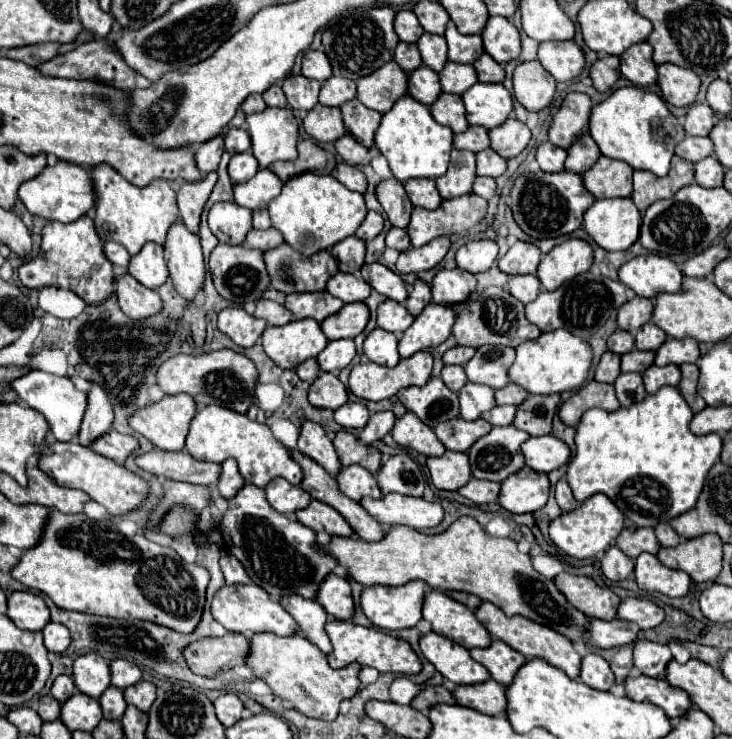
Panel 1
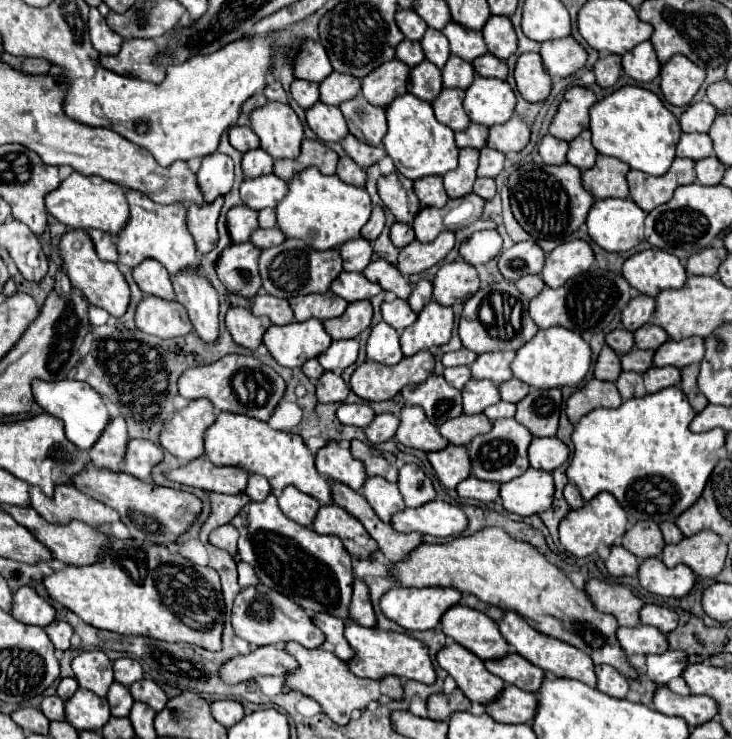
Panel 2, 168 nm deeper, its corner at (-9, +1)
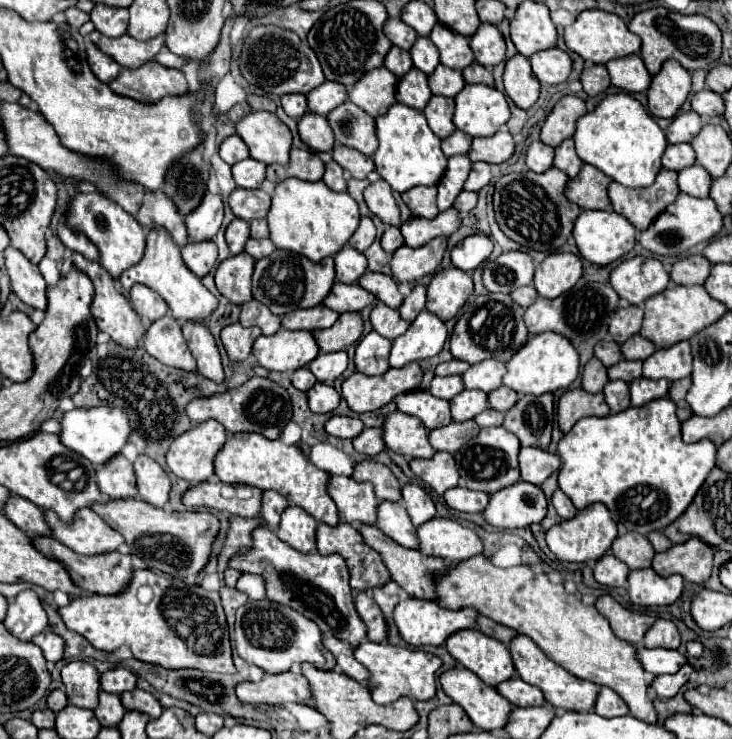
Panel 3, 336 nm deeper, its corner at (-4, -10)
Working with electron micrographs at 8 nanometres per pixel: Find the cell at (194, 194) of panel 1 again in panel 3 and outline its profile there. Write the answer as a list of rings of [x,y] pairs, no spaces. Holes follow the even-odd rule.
[[[201,241],[201,243],[187,243],[181,249],[181,257],[189,271],[193,271],[199,279],[203,279],[217,261],[217,245],[213,241]]]

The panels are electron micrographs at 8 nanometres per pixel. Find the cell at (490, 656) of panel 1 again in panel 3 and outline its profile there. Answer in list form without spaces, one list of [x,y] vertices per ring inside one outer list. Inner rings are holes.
[[[513,677],[509,681],[503,681],[497,691],[507,697],[515,707],[533,707],[533,705],[543,705],[543,693],[539,687],[533,687],[525,683],[519,677]]]

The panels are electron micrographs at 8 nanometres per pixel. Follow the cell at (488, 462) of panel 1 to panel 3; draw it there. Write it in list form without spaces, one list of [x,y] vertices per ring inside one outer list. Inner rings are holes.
[[[503,427],[481,429],[477,437],[469,439],[469,443],[465,443],[465,447],[461,447],[455,453],[455,461],[457,461],[457,469],[459,469],[459,477],[461,477],[459,485],[493,495],[499,489],[517,483],[519,481],[519,463],[517,463],[519,449],[521,449],[521,445],[519,445],[517,437],[513,433],[509,433],[507,429],[503,429]]]

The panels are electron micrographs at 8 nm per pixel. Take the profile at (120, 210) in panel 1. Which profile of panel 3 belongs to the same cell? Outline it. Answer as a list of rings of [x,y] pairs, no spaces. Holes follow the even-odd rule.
[[[155,227],[155,229],[149,229],[149,235],[147,235],[147,249],[145,249],[145,255],[141,259],[141,263],[137,263],[135,267],[127,269],[121,279],[119,279],[121,287],[125,291],[129,291],[135,283],[141,283],[153,291],[157,291],[165,303],[169,305],[171,309],[171,315],[185,323],[185,321],[193,321],[193,323],[205,323],[213,311],[217,309],[219,301],[215,295],[211,295],[201,279],[197,279],[183,263],[181,255],[179,255],[179,247],[173,245],[173,239],[169,237],[169,233],[163,229],[163,227]]]

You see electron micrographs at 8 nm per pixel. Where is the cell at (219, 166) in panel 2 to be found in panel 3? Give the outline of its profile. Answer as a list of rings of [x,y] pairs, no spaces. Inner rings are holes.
[[[207,191],[201,205],[185,217],[185,225],[189,231],[189,241],[209,241],[215,239],[223,221],[223,203],[221,195],[215,191]]]

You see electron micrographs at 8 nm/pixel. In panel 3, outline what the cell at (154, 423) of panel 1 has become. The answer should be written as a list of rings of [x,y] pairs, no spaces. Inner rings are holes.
[[[209,419],[179,435],[167,451],[167,467],[189,483],[203,483],[215,475],[213,459],[225,445],[227,431],[221,423]]]

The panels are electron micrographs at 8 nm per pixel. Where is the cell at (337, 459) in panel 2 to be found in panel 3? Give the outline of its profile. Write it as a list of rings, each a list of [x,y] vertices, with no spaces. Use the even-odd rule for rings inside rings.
[[[331,477],[329,495],[337,503],[345,523],[351,525],[375,525],[379,499],[375,497],[371,483],[357,483],[351,477]]]

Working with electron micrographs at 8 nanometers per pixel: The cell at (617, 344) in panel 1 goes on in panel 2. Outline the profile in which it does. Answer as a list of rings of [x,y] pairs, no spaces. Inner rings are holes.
[[[612,330],[608,336],[606,336],[606,344],[618,352],[620,356],[624,356],[626,352],[630,352],[634,348],[634,334],[628,332],[628,330]]]

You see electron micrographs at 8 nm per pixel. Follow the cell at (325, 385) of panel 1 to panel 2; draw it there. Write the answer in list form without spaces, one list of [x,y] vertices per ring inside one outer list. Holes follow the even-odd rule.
[[[324,372],[316,384],[316,396],[322,404],[332,404],[332,402],[342,404],[348,394],[350,394],[350,388],[336,372]]]

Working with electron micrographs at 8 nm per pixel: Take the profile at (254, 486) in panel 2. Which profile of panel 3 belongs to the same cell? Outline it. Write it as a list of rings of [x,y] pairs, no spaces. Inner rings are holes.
[[[265,491],[263,495],[263,519],[265,523],[275,531],[277,525],[279,525],[279,519],[281,519],[281,511],[285,511],[285,507],[289,505],[289,501],[277,493],[277,491]]]

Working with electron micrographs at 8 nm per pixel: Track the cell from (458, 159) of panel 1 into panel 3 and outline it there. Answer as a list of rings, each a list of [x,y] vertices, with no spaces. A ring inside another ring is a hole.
[[[455,155],[449,157],[447,171],[439,181],[439,195],[437,195],[437,207],[439,211],[445,211],[453,205],[455,197],[461,193],[463,183],[471,171],[471,161],[467,155]]]

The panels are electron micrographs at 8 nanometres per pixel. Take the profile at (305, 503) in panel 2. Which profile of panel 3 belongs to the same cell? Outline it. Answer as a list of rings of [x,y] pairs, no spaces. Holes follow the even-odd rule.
[[[287,507],[281,515],[277,537],[301,553],[315,551],[317,521],[301,507]]]

